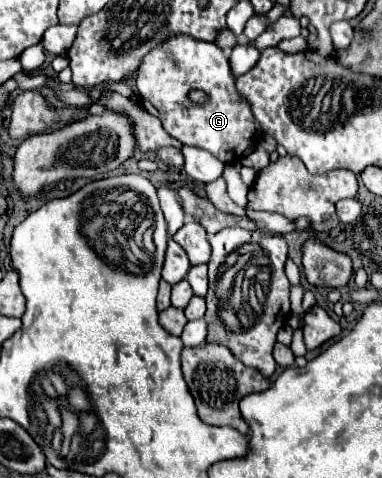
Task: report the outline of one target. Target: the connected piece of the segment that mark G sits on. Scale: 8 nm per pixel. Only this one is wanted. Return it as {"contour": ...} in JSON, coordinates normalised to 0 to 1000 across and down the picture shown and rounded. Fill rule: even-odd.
{"contour":[[[461,75],[393,105],[356,159],[366,218],[408,243],[429,272],[487,305],[545,314],[576,339],[597,339],[597,318],[634,326],[686,289],[681,259],[665,251],[649,213],[623,201],[592,113],[560,88],[524,88]],[[497,188],[534,188],[550,209],[518,222],[492,209]]]}

